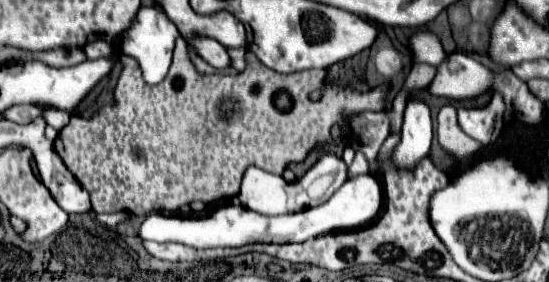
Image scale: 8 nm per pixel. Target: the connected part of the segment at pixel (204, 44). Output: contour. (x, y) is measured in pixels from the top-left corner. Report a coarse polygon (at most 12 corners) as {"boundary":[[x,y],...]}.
{"boundary":[[195,38],[189,44],[217,70],[231,68],[219,42]]}

